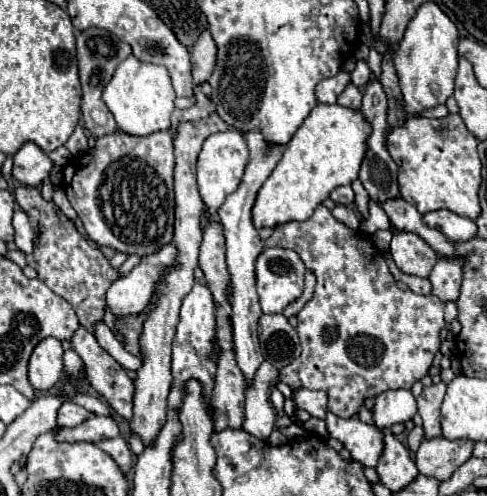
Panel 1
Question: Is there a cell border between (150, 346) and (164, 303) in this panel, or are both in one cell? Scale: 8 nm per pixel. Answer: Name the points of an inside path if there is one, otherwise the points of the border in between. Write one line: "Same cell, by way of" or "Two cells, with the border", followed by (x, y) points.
Same cell, by way of (150, 336)

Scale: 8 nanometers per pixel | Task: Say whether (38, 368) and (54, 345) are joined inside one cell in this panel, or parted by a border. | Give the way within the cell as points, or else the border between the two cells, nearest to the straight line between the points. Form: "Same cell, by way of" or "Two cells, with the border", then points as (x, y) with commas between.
Same cell, by way of (44, 357)

